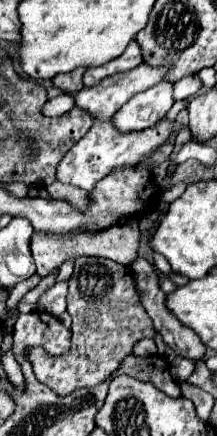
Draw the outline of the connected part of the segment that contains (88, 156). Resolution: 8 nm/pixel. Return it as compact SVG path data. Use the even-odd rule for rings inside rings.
M166 117L148 129L128 131L128 133L120 133L112 119L106 119L106 121L94 119L94 125L90 127L90 131L60 161L56 177L60 183L68 183L68 185L76 185L80 189L92 191L100 179L112 173L112 169L136 167L148 161L152 153L156 153L160 147L164 147L170 141L172 129L174 129L174 121Z

